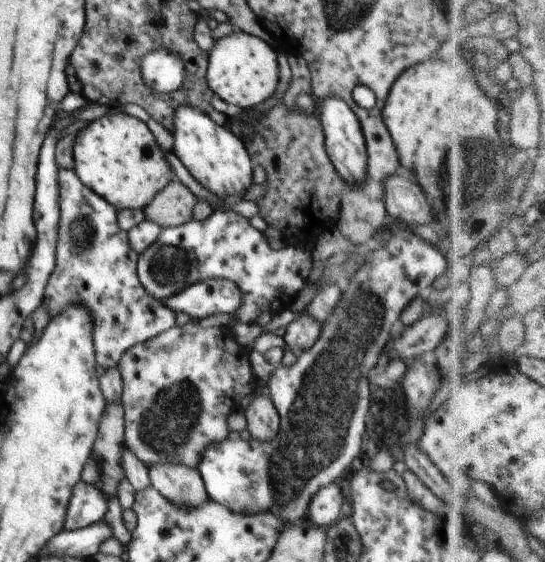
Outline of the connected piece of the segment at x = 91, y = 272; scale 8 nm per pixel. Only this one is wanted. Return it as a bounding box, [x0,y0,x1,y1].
[44,169,176,369]

